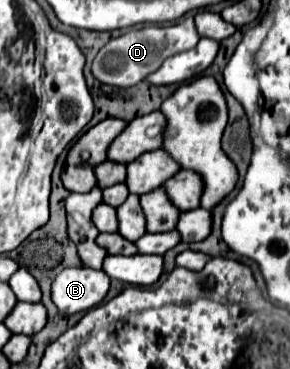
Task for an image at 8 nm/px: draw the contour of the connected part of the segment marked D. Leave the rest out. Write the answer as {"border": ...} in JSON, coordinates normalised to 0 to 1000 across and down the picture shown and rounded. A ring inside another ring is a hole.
{"border":[[[638,46],[624,51],[610,68],[569,68],[569,73],[548,73],[548,68],[521,68],[521,73],[493,73],[493,79],[452,79],[397,106],[383,106],[341,144],[334,154],[321,160],[321,176],[314,176],[314,192],[328,203],[334,220],[362,225],[362,230],[390,230],[390,236],[459,236],[472,230],[479,220],[500,214],[507,198],[521,192],[541,192],[562,171],[562,160],[603,149],[603,144],[624,144],[624,138],[645,138],[659,127],[672,127],[672,117],[686,111],[686,89],[672,84],[672,68],[666,68],[666,46]],[[397,144],[403,149],[403,187],[390,192],[369,192],[355,165],[369,149]]]}

